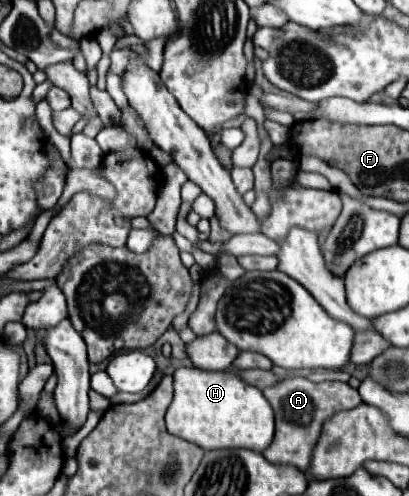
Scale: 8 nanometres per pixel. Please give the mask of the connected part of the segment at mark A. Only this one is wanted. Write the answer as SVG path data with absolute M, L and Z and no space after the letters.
M289 378L277 386L263 390L265 398L275 412L275 436L273 442L263 450L263 456L273 464L293 464L299 470L307 470L311 460L313 444L321 434L321 424L331 412L349 410L361 404L361 396L349 384L343 382L321 382L315 384L307 378Z

